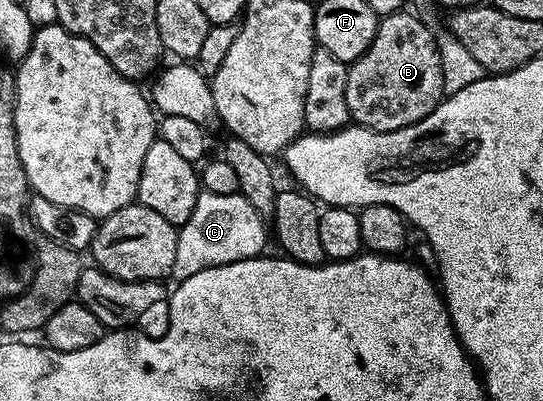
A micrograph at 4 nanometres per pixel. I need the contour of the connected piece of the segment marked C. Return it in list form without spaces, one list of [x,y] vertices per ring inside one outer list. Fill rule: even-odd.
[[[202,191],[194,203],[194,211],[190,211],[190,219],[179,226],[178,252],[174,254],[172,277],[181,282],[210,267],[222,267],[226,263],[259,257],[265,252],[264,244],[267,241],[270,241],[270,233],[265,218],[260,217],[254,207],[250,207],[240,192],[234,195],[214,195]]]

